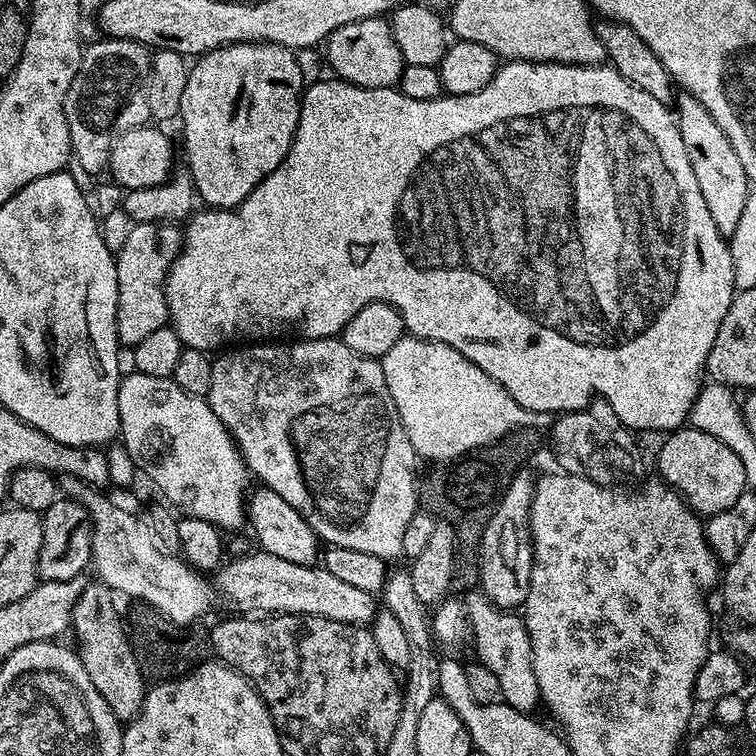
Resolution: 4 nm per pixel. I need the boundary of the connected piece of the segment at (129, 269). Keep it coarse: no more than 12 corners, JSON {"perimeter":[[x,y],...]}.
{"perimeter":[[133,223],[115,253],[118,338],[135,346],[169,323],[164,280],[175,223]]}

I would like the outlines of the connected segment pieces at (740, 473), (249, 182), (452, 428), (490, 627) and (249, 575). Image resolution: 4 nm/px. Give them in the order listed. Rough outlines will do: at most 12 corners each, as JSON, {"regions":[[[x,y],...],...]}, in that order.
{"regions":[[[681,426],[656,456],[659,479],[701,517],[748,488],[742,458]],[[227,44],[189,67],[178,120],[208,208],[283,162],[296,52]],[[405,334],[382,357],[421,461],[548,430],[454,346]],[[483,591],[463,597],[479,663],[501,701],[541,707],[523,615]],[[256,550],[218,572],[241,613],[368,626],[373,593]]]}

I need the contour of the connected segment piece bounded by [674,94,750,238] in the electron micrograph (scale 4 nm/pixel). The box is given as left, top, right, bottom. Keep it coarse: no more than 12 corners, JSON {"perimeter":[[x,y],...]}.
{"perimeter":[[677,95],[694,178],[721,236],[750,195],[746,170],[710,110]]}

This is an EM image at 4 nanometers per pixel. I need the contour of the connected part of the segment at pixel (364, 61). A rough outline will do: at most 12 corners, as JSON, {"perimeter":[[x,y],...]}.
{"perimeter":[[350,22],[326,64],[363,88],[396,88],[405,65],[391,23]]}

